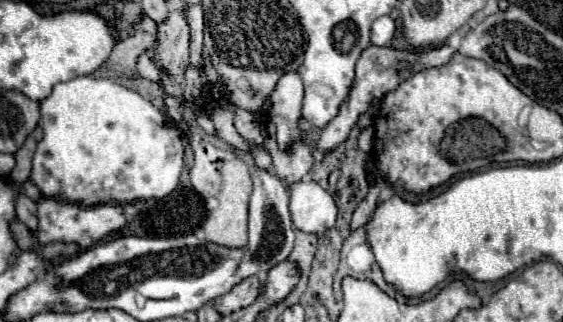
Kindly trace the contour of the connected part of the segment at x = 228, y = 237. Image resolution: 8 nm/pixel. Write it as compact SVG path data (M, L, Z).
M234 158L234 160L226 162L224 168L222 168L222 190L216 196L203 198L207 213L209 211L212 212L208 214L204 226L201 224L195 234L202 238L202 240L206 240L206 242L210 240L214 244L228 246L228 248L240 248L242 244L246 244L246 240L248 240L246 220L248 220L250 192L252 192L252 180L250 180L250 168L248 168L248 164L242 162L240 158Z

